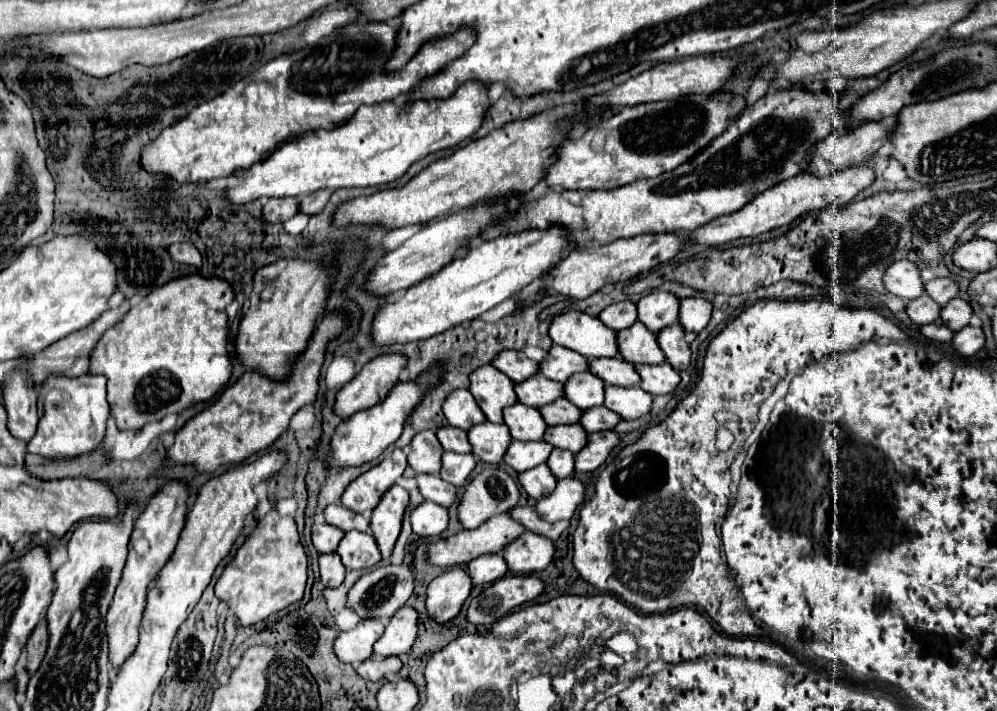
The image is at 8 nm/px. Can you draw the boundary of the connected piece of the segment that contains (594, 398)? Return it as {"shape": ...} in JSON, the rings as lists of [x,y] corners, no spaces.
{"shape":[[[591,372],[573,374],[569,382],[563,384],[563,396],[573,402],[577,408],[587,410],[593,406],[603,404],[603,384],[601,378],[593,376]]]}

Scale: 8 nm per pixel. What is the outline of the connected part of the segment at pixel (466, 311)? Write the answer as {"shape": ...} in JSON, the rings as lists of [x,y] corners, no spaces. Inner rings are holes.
{"shape":[[[561,226],[507,234],[491,242],[475,240],[461,260],[449,262],[437,274],[409,286],[401,296],[379,306],[371,324],[371,342],[375,346],[417,342],[455,328],[465,320],[475,320],[521,292],[533,280],[539,280],[541,274],[545,276],[567,250],[571,246]]]}

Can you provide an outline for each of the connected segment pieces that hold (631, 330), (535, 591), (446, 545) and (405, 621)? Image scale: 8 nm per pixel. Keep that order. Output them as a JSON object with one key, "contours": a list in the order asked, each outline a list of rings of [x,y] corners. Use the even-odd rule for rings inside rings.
{"contours":[[[[641,322],[617,332],[619,356],[631,364],[661,364],[665,356],[657,346],[657,336],[649,332]]],[[[505,576],[487,586],[467,608],[467,620],[475,626],[487,626],[513,612],[513,608],[537,598],[543,582],[535,576]]],[[[497,514],[497,516],[489,518],[489,522],[481,524],[475,530],[461,530],[455,536],[449,536],[449,538],[437,540],[435,544],[429,544],[427,546],[427,562],[431,566],[439,566],[439,568],[453,568],[453,566],[459,566],[459,564],[467,564],[477,556],[501,552],[503,546],[513,542],[521,532],[523,532],[523,528],[509,514]]],[[[403,606],[389,620],[385,634],[375,642],[373,654],[379,658],[401,656],[411,650],[417,638],[417,612],[409,606]]]]}

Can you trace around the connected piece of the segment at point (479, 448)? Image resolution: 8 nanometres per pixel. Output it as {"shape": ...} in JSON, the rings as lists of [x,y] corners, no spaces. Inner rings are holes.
{"shape":[[[483,422],[469,430],[469,444],[473,456],[487,464],[499,464],[509,442],[511,434],[505,424]]]}

